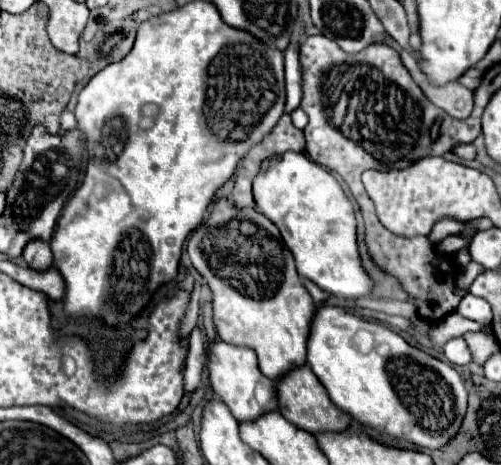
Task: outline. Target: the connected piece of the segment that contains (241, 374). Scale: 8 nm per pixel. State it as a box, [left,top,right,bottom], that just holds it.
[207,340,277,422]

